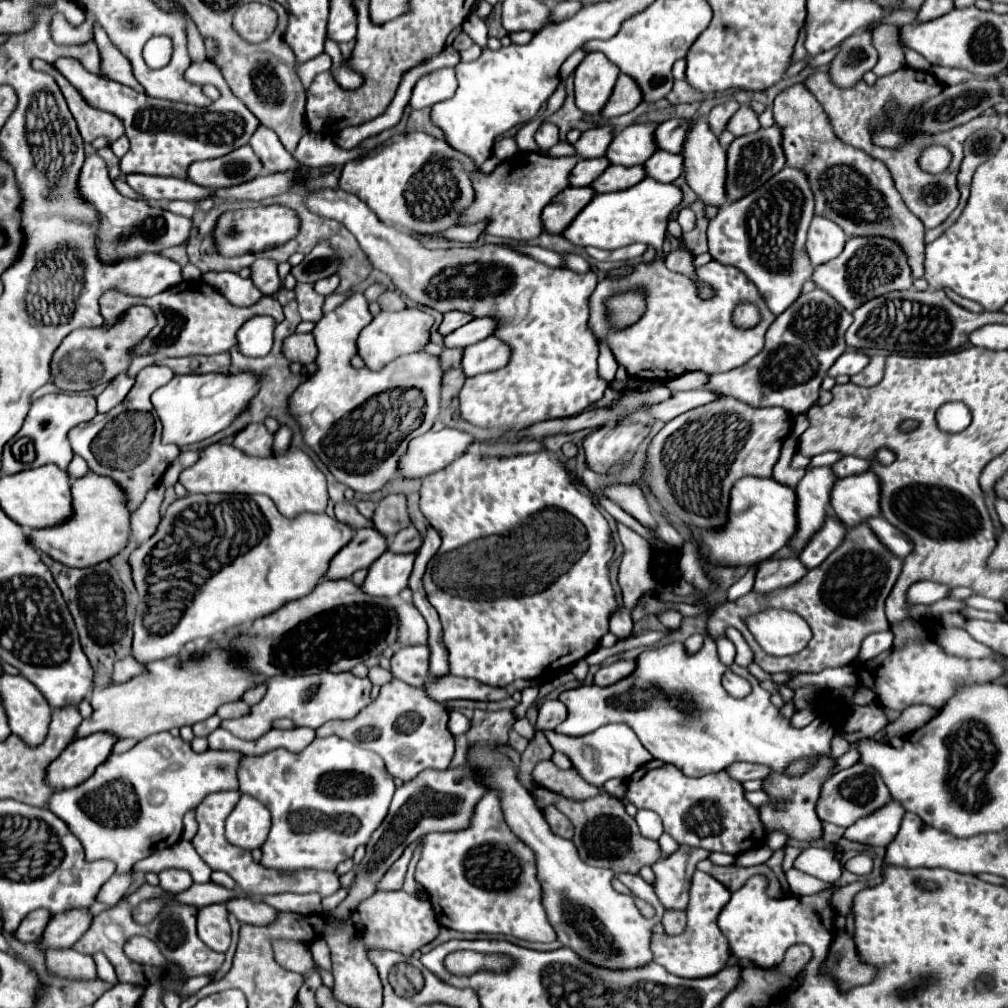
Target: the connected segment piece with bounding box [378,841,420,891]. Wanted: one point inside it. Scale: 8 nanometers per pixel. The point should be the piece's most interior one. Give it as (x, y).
(392, 881)

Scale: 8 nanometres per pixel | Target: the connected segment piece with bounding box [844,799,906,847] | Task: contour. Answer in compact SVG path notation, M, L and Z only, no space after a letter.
M892 799L890 803L886 803L886 807L882 807L882 811L874 811L874 815L866 815L850 825L844 837L866 845L886 847L890 839L894 839L894 835L898 833L904 813L904 807L896 799Z

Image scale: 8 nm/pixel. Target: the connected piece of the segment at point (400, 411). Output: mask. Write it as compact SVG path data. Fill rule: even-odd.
M354 293L334 311L326 313L314 329L318 345L316 375L308 377L294 395L290 397L290 413L302 427L306 445L320 457L320 461L330 469L330 473L346 487L358 493L380 491L398 473L398 459L406 453L410 439L432 429L440 413L440 387L442 387L442 367L440 359L428 353L402 355L400 359L386 365L382 371L354 369L350 361L357 354L356 340L359 333L372 321L368 301L362 293Z

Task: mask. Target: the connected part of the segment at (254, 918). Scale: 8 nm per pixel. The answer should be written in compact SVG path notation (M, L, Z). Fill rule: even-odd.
M236 897L232 901L226 903L228 911L236 915L236 919L240 923L248 923L248 925L270 925L274 921L274 917L280 915L280 911L276 911L274 907L266 905L266 903L258 903L250 897Z

